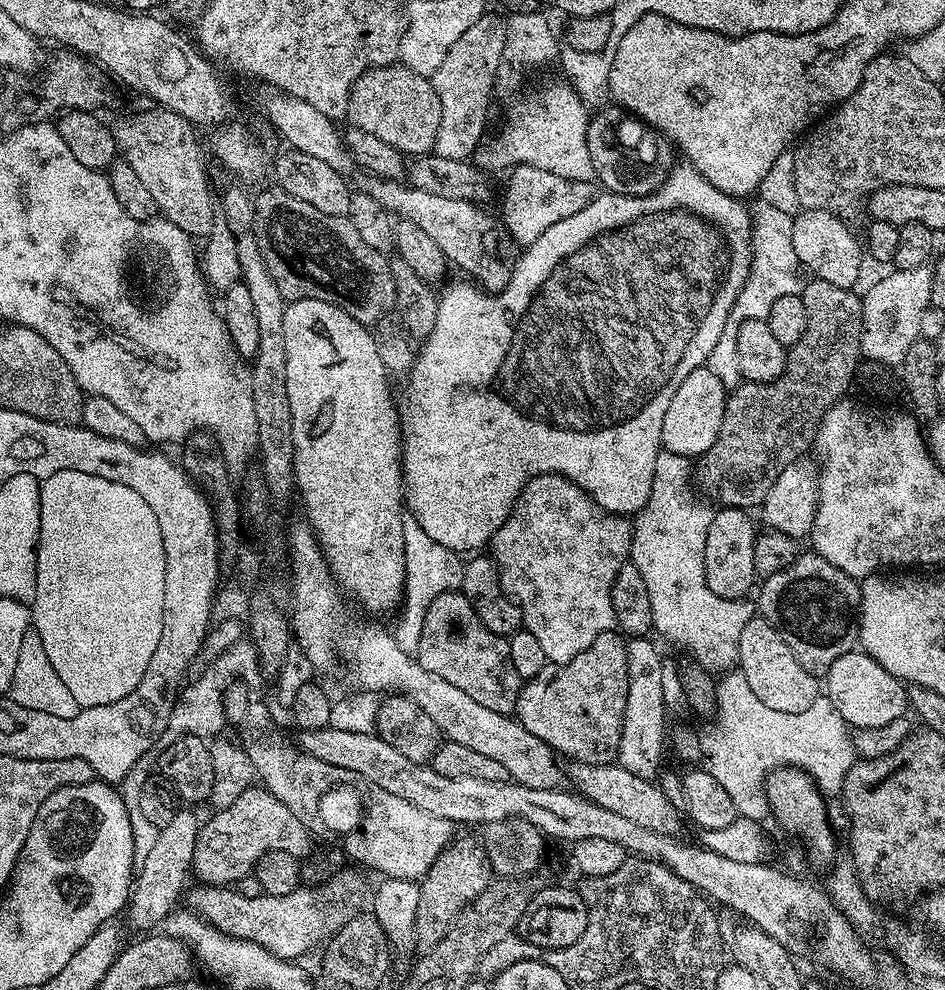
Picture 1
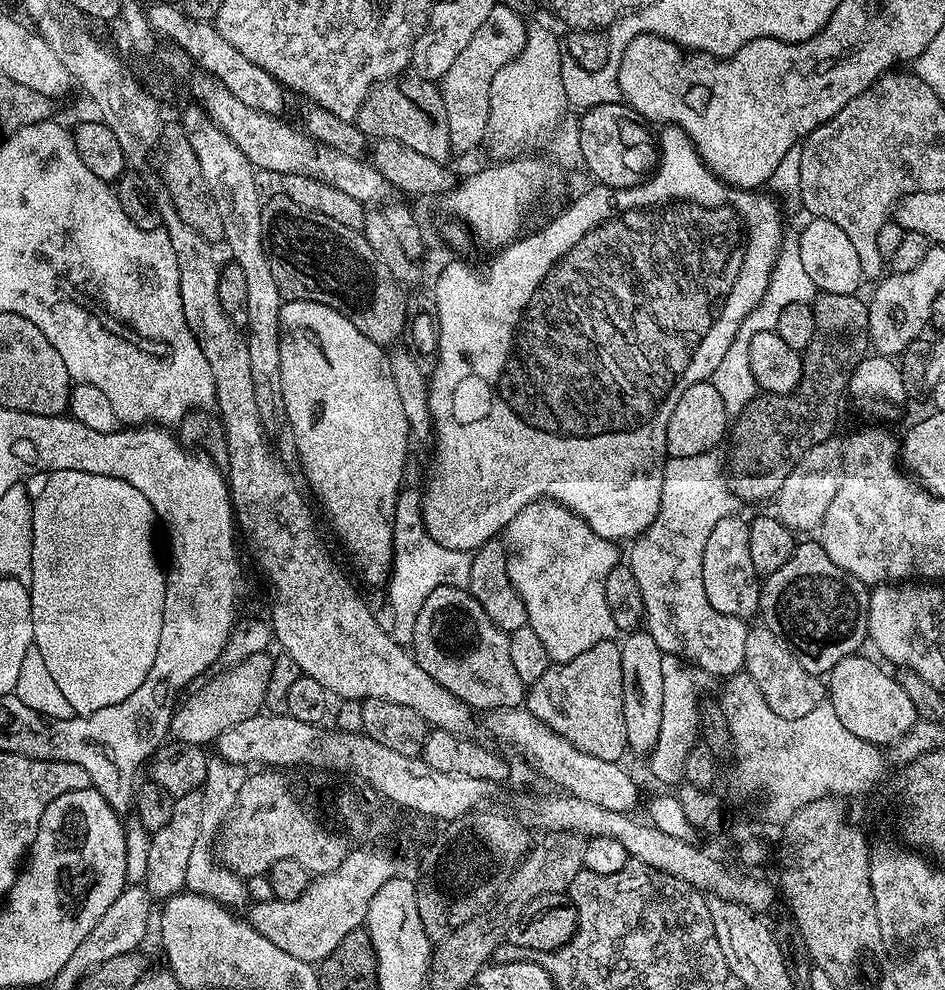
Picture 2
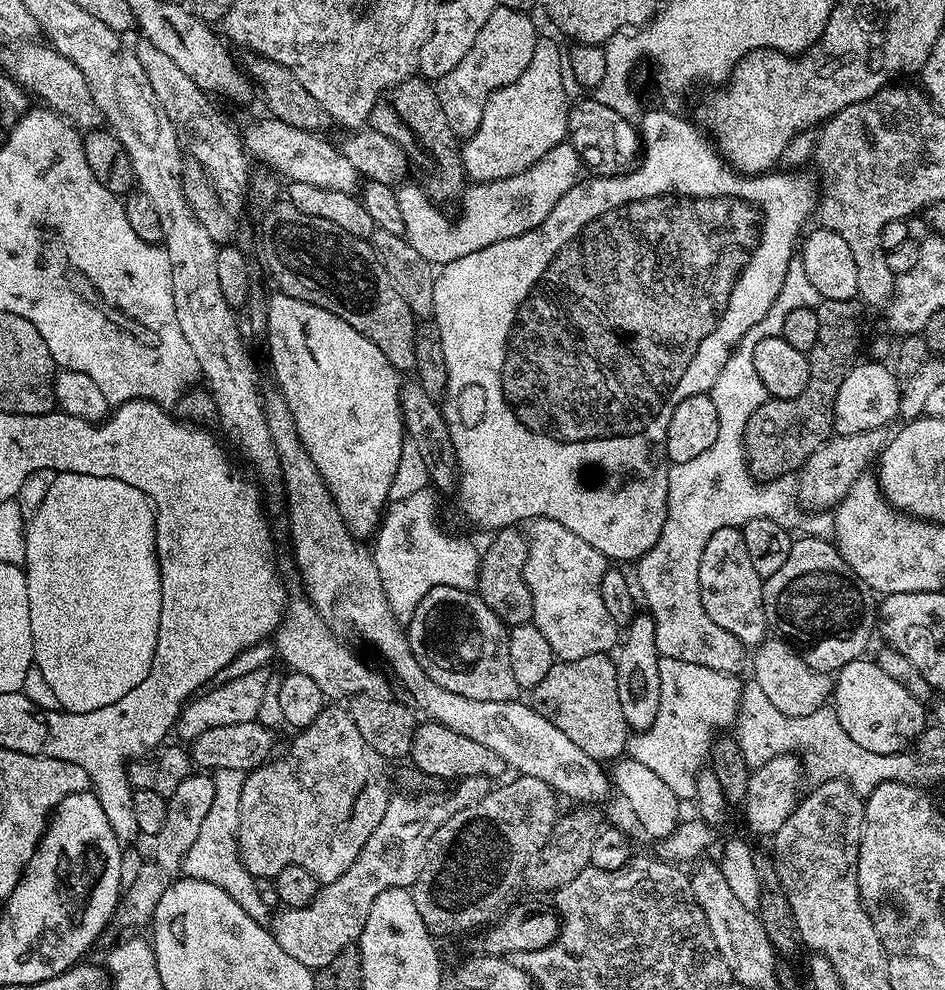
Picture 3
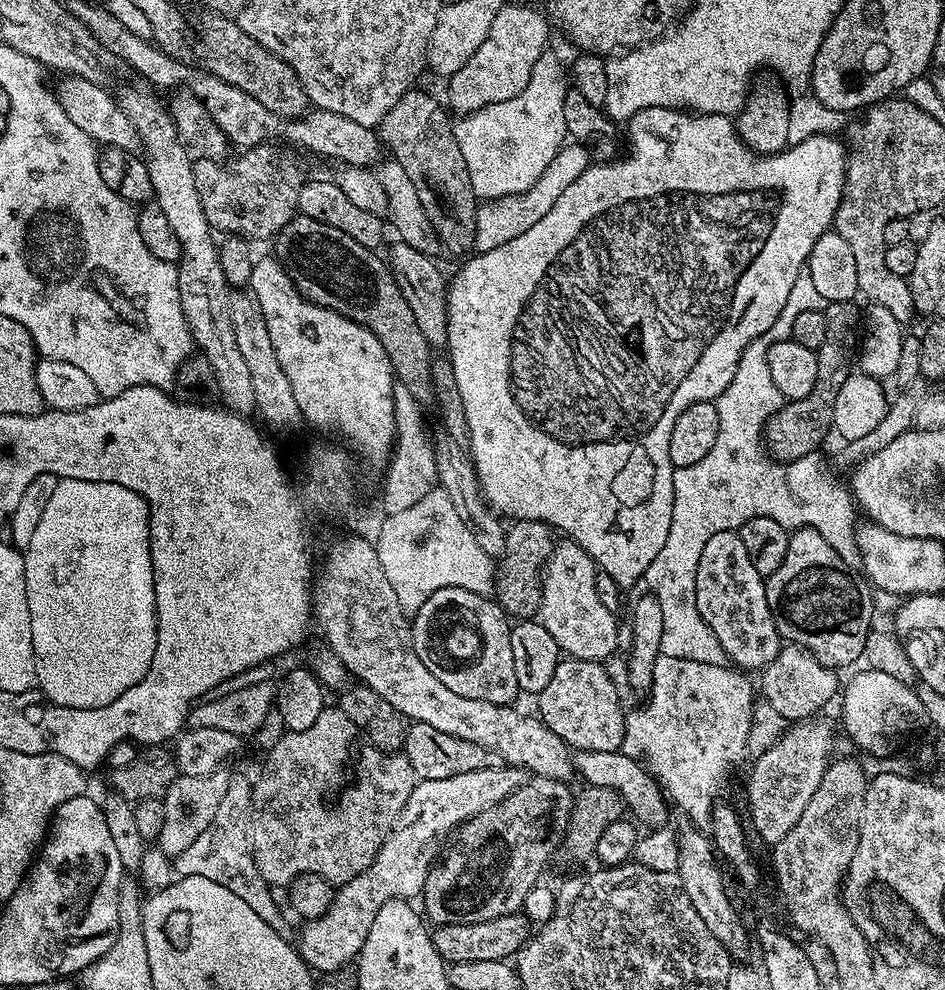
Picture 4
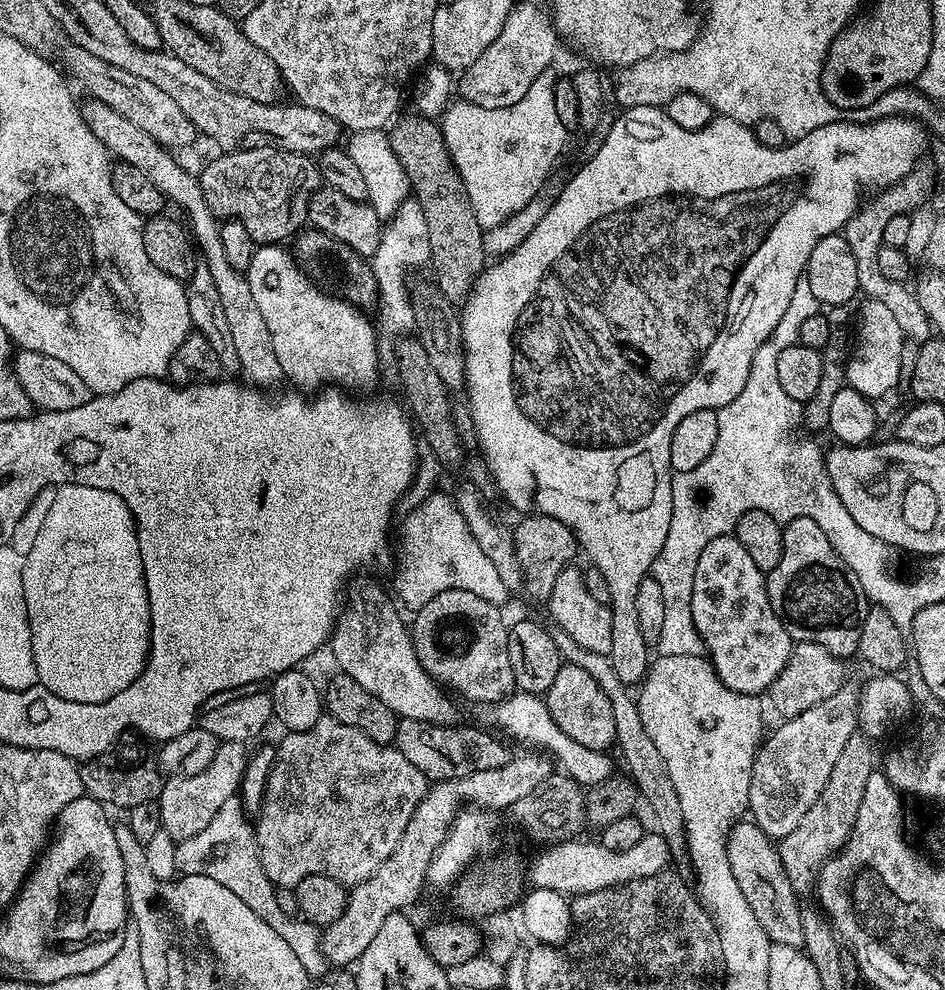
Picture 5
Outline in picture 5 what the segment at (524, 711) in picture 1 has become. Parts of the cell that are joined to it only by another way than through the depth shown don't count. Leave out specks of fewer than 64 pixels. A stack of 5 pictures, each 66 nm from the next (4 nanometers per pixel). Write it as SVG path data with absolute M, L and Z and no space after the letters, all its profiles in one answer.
M561 663L558 675L546 694L546 703L550 718L558 722L558 730L566 734L566 738L574 738L578 746L608 752L615 745L615 722L614 713L610 710L610 698L602 694L602 686L598 686L598 682L594 682L594 678L590 678L582 666Z

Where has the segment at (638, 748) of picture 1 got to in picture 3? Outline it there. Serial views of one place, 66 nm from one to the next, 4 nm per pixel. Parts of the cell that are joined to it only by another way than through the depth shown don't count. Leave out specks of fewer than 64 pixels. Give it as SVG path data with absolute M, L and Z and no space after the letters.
M637 614L626 625L626 631L615 653L616 673L618 674L618 698L631 731L649 729L660 703L660 680L658 678L658 664L661 658L656 645L656 627L654 618L647 614Z

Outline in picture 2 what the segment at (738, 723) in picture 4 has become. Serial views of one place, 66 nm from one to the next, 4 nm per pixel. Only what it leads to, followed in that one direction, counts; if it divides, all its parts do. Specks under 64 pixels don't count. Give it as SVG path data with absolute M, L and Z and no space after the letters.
M664 654L661 673L663 677L662 725L660 736L648 756L648 761L650 761L650 770L658 781L676 786L683 781L687 756L692 752L692 743L695 740L697 743L700 734L699 704L710 678L706 672L685 663L676 655Z

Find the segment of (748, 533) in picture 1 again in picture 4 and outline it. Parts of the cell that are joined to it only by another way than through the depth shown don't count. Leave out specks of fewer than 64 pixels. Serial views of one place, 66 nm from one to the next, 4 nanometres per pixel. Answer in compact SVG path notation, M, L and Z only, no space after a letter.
M739 531L719 532L706 542L702 558L698 558L698 614L702 614L706 626L714 630L714 638L722 642L729 661L740 670L764 669L778 658L782 647L776 619L766 602L764 581L765 577L754 570L754 562L750 562L750 554L746 554L746 546L742 546Z

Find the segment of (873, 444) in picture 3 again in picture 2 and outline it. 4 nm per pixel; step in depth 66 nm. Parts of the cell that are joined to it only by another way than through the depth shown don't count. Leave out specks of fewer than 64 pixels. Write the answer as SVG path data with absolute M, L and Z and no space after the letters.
M831 438L811 447L790 470L789 476L782 482L780 492L774 497L776 519L792 529L793 533L815 533L826 518L826 510L830 510L830 502L834 502L834 494L838 494L843 477L844 461L839 439Z

